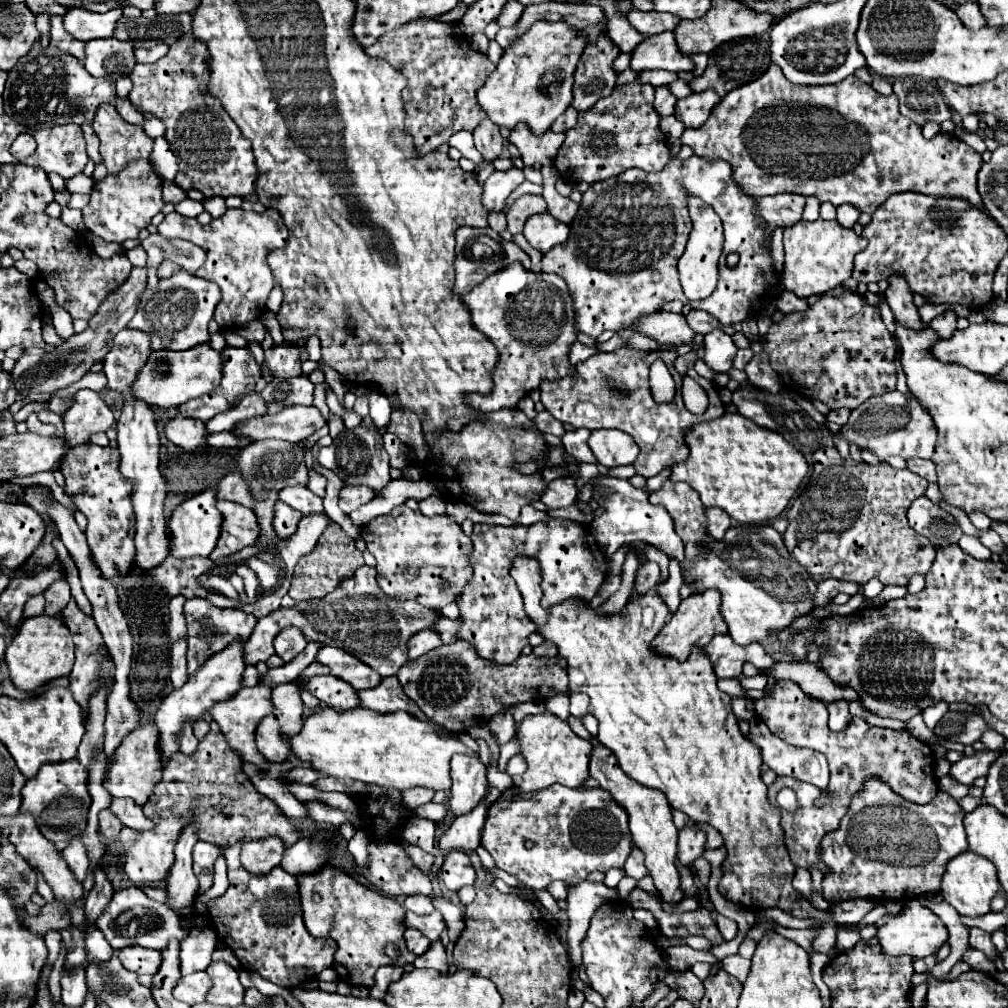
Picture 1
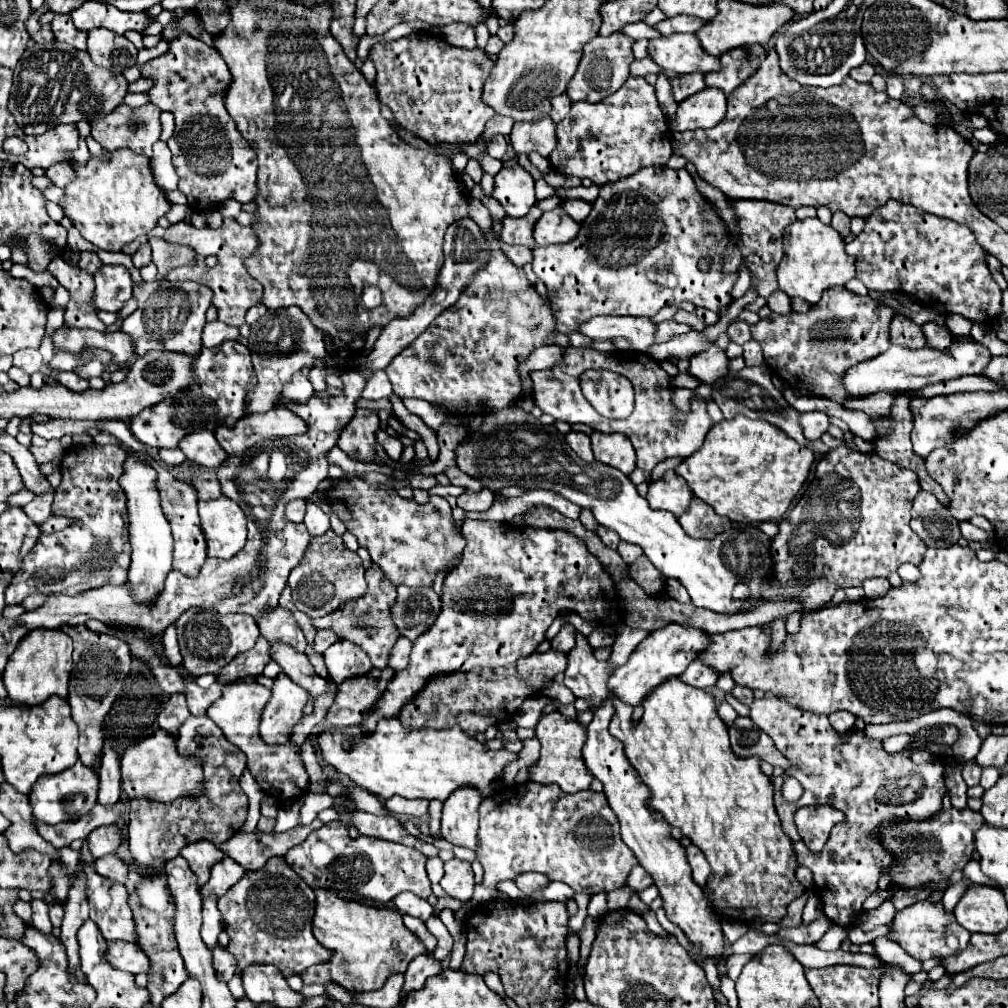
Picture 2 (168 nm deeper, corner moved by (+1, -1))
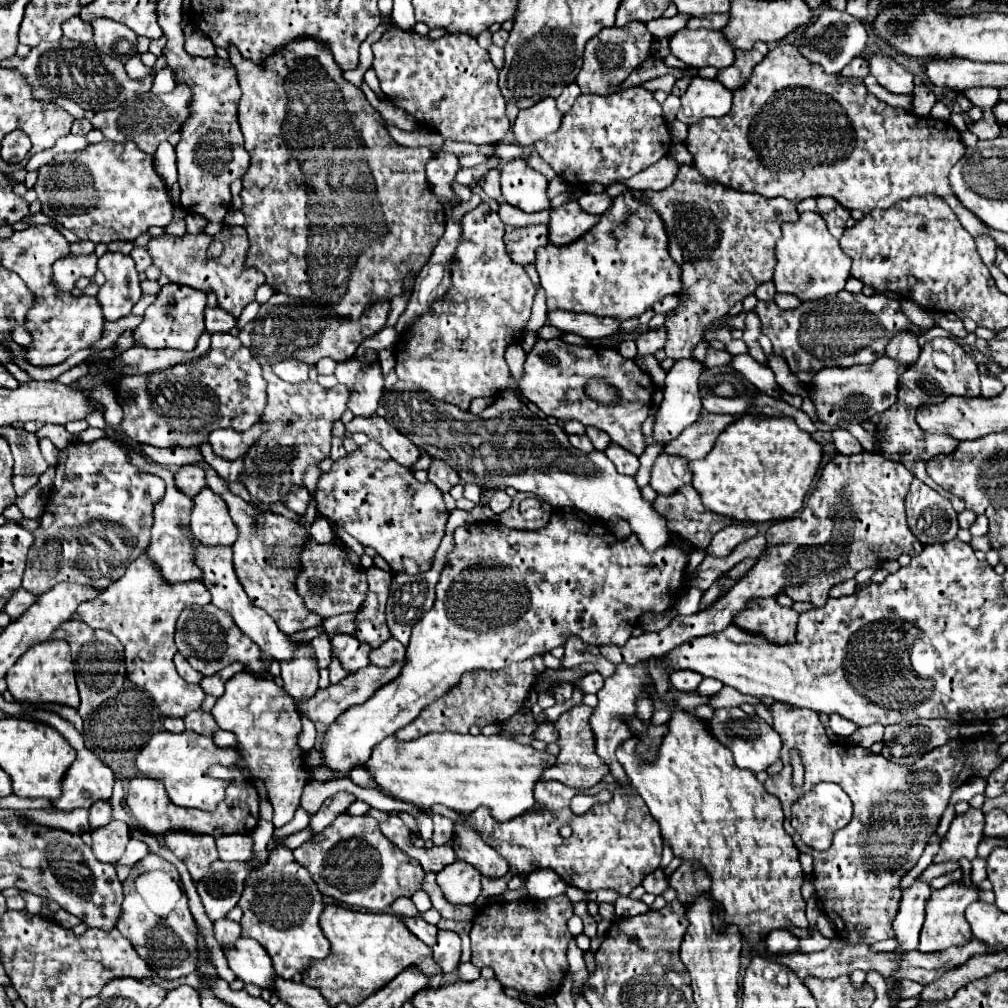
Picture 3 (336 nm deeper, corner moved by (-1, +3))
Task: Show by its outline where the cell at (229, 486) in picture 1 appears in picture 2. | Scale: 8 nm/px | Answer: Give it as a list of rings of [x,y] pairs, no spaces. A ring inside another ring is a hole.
[[[198,468],[192,476],[192,482],[194,482],[194,488],[196,488],[200,500],[214,500],[214,498],[224,496],[222,490],[220,490],[220,482],[216,478],[214,468],[210,468],[210,470]]]

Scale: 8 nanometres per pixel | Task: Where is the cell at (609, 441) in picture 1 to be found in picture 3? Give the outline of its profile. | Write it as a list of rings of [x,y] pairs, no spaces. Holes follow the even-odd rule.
[[[610,444],[604,454],[614,462],[616,470],[620,470],[620,474],[626,474],[626,476],[636,476],[638,468],[640,468],[640,462],[638,462],[638,456],[624,450],[622,446],[616,446],[616,444]]]

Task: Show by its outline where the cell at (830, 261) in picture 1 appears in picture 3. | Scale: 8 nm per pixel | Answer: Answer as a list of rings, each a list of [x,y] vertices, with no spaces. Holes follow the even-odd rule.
[[[804,212],[796,222],[782,226],[782,236],[776,242],[774,286],[778,292],[792,294],[800,300],[820,300],[838,294],[850,276],[852,260],[840,250],[838,240],[828,232],[824,218],[818,212]]]

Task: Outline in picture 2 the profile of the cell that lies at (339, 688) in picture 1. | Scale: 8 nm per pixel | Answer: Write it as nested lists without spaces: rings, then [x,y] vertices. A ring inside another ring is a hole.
[[[272,646],[272,660],[276,660],[284,674],[288,674],[292,682],[302,686],[312,698],[330,692],[330,678],[318,676],[306,654],[290,650],[290,646]]]

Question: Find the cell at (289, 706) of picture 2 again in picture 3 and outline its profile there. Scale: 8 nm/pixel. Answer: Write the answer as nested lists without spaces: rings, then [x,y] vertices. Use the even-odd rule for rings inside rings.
[[[294,656],[292,660],[280,662],[284,692],[288,692],[296,702],[300,698],[312,698],[318,690],[318,664],[316,658],[302,658]]]

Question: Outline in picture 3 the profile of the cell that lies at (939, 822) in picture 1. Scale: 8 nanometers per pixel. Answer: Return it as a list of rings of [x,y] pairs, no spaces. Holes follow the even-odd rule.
[[[970,808],[966,814],[960,814],[952,820],[952,826],[948,834],[942,840],[940,854],[934,858],[934,862],[946,862],[946,860],[974,860],[976,848],[982,840],[984,830],[984,814],[982,810]]]

